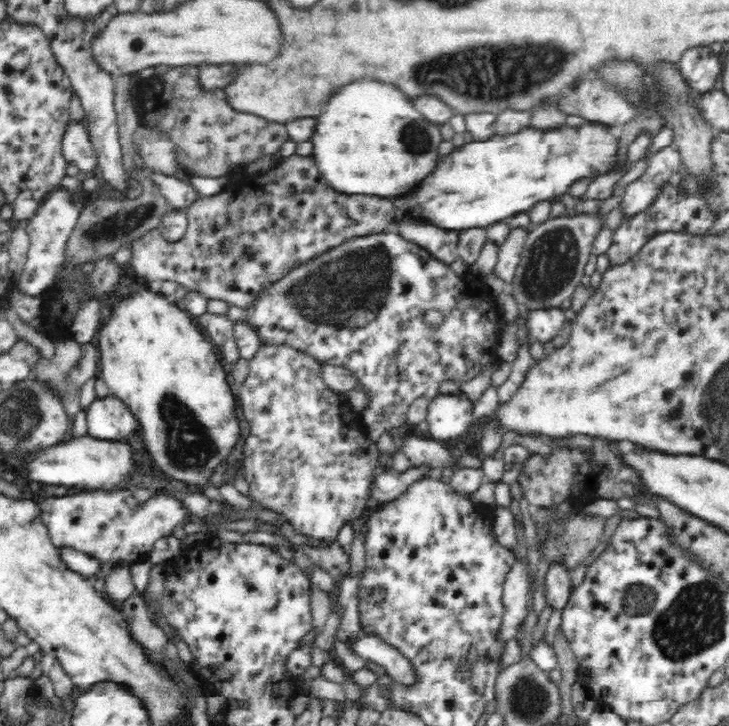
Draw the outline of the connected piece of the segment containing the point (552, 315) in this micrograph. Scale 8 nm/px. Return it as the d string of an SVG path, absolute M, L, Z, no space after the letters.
M559 308L531 309L527 326L533 341L552 340L565 323L564 311Z

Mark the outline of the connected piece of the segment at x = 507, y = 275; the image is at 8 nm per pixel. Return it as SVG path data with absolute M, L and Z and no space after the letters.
M522 227L513 228L508 238L499 246L497 264L494 269L497 275L507 284L507 288L513 285L527 233L528 231Z

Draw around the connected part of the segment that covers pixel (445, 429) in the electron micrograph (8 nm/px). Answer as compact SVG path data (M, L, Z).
M440 395L434 398L427 408L430 438L447 446L470 427L472 411L473 403L467 396Z

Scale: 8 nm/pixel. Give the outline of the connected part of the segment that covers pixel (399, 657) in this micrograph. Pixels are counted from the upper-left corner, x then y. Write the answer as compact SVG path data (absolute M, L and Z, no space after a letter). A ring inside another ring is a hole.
M362 634L362 642L358 642L353 652L367 661L384 666L388 676L404 687L413 687L421 681L414 663L379 634Z

